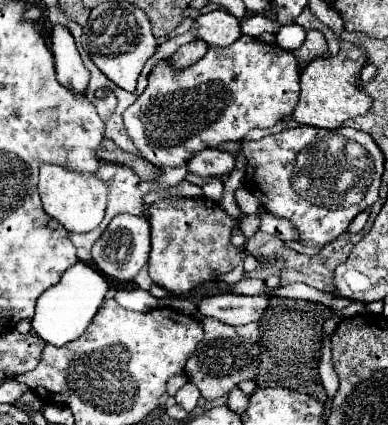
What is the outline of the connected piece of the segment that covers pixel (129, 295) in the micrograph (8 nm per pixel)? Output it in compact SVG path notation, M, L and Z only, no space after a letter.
M132 288L132 290L120 290L116 296L120 306L130 308L130 310L138 310L138 312L146 312L158 306L158 298L154 298L148 290L142 288Z

